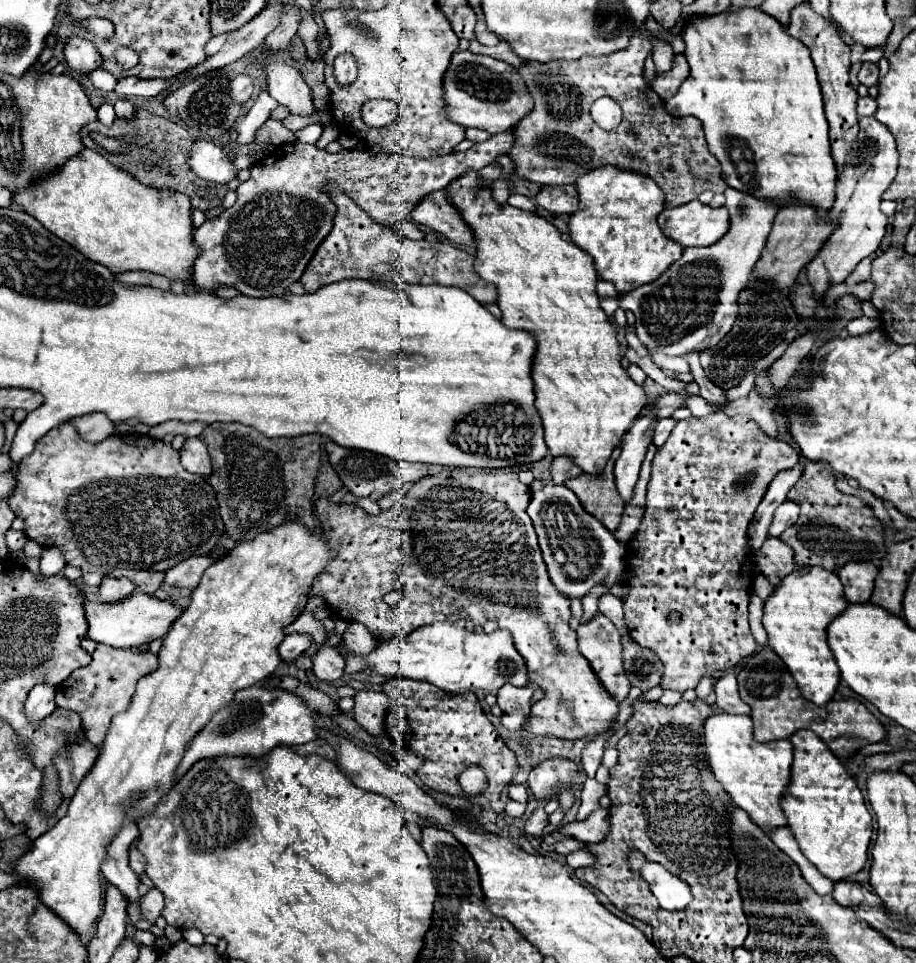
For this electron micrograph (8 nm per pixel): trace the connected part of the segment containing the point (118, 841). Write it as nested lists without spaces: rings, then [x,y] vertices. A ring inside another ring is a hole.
[[[125,823],[125,827],[117,833],[113,843],[109,845],[109,859],[101,867],[105,879],[115,885],[129,903],[141,905],[141,893],[139,893],[139,877],[129,869],[129,845],[139,837],[139,829],[133,823]]]

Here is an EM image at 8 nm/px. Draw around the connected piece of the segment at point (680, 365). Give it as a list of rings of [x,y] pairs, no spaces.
[[[651,353],[651,359],[653,359],[653,363],[655,363],[659,369],[663,369],[663,371],[690,372],[690,366],[683,357],[669,357],[669,355]]]

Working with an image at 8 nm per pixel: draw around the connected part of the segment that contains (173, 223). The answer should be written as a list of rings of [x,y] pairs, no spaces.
[[[83,149],[79,155],[67,159],[57,171],[33,179],[29,187],[15,189],[13,205],[33,215],[53,235],[73,245],[91,261],[109,267],[113,273],[141,269],[161,273],[173,281],[187,279],[187,273],[193,269],[193,261],[199,255],[199,249],[193,243],[189,197],[173,193],[169,189],[157,191],[145,187],[129,173],[113,167],[101,153],[93,149]]]

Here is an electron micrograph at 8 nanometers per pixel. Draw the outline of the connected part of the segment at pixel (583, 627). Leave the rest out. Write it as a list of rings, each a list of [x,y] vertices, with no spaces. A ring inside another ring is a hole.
[[[597,613],[589,623],[581,623],[577,627],[577,635],[579,635],[579,651],[583,653],[583,657],[591,663],[595,675],[599,677],[599,681],[603,683],[603,687],[617,699],[623,701],[629,693],[629,681],[627,675],[623,671],[623,659],[621,659],[621,637],[617,627],[609,621],[609,617],[605,617],[603,613]]]

